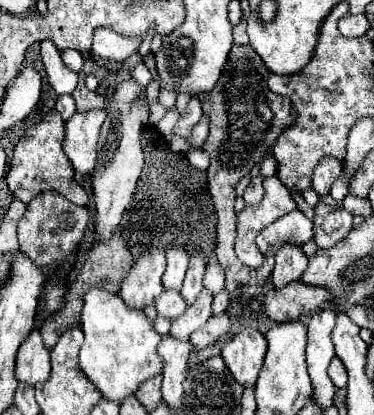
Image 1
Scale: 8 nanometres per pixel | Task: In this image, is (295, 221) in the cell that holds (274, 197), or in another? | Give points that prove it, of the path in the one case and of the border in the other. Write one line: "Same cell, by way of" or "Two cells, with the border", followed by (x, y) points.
Two cells, with the border (265, 256), (256, 244), (257, 235), (265, 227), (273, 224), (279, 217), (298, 209)

